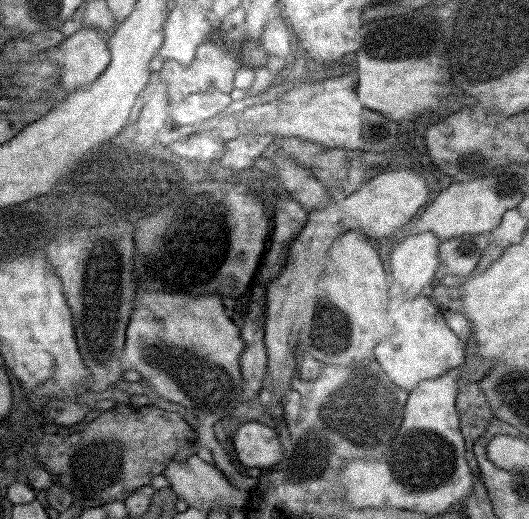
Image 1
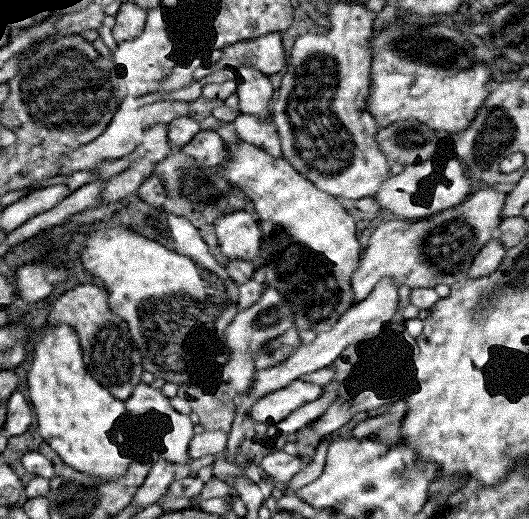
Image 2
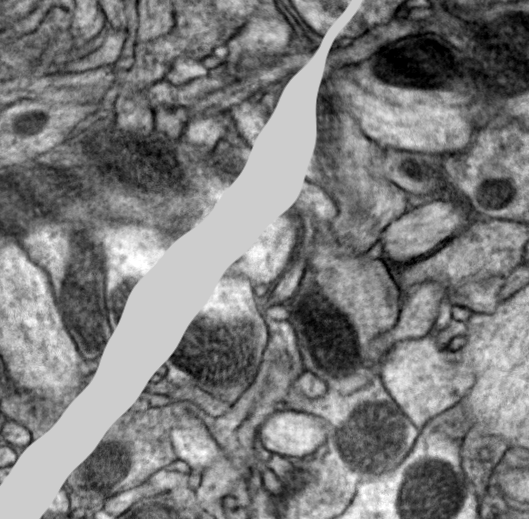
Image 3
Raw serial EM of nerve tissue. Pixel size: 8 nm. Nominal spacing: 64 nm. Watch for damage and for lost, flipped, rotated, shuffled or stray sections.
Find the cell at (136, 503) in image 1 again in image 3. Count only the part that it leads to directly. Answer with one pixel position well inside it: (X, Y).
(163, 480)

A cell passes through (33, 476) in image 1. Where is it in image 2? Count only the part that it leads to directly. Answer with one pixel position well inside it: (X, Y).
(39, 465)

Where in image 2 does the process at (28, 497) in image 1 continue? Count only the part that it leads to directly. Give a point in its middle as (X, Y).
(39, 486)

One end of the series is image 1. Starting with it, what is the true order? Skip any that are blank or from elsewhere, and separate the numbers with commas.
1, 3, 2

